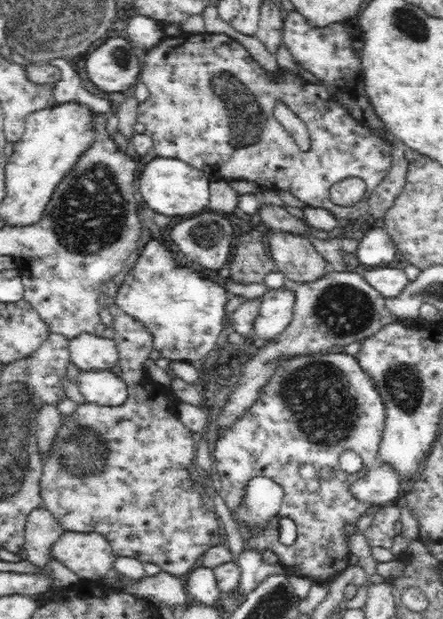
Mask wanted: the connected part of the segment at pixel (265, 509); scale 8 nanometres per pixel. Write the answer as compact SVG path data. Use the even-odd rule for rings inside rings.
M253 478L245 487L242 506L231 512L237 526L263 528L279 515L284 498L284 489L269 478Z

